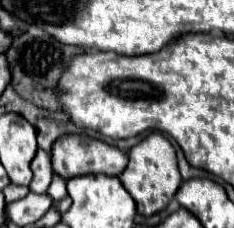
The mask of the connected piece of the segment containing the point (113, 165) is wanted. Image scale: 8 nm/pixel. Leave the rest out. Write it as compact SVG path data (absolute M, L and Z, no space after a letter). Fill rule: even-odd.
M60 135L54 141L54 171L62 179L88 173L120 175L126 169L128 155L114 145L88 135Z

